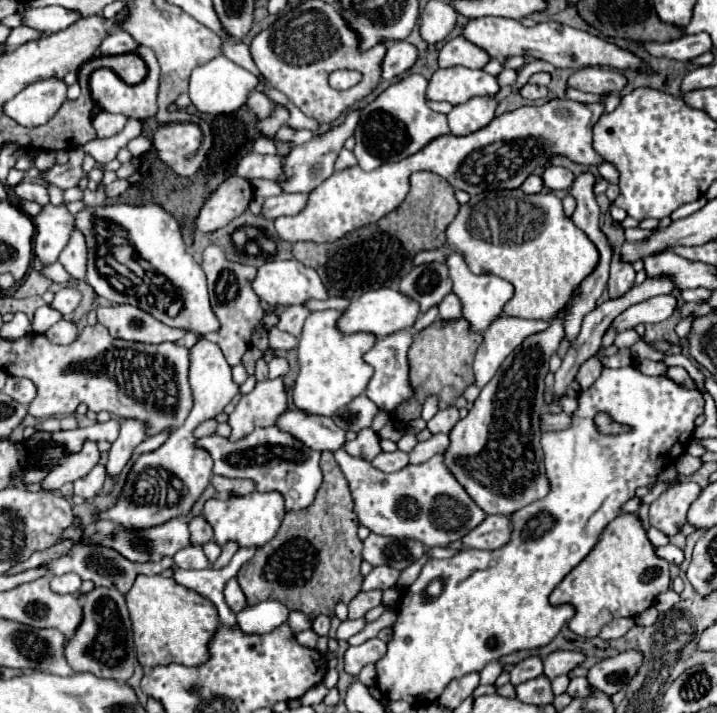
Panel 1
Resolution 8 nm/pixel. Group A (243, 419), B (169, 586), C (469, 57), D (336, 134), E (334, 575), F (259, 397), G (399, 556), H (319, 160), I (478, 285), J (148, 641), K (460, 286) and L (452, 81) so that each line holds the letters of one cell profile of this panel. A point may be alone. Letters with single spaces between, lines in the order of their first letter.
A F
B J
C
D H
E
G
I K
L

